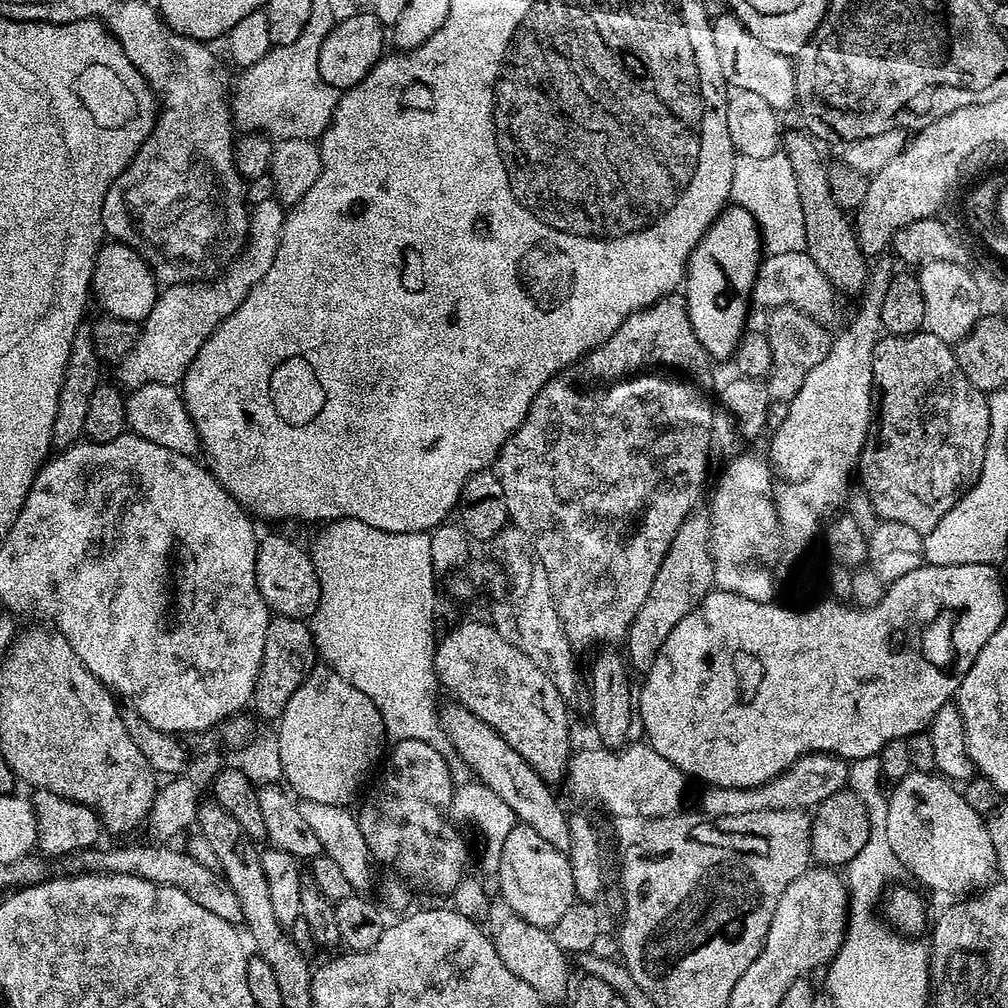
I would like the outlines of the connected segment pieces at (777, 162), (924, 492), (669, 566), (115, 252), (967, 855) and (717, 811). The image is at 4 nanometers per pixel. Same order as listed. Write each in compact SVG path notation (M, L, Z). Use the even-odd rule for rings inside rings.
M782 150L768 158L751 158L738 154L734 162L734 178L730 186L733 205L744 208L760 228L763 249L769 254L800 253L806 244L805 222L799 201L794 168Z
M927 330L914 332L910 336L881 335L874 346L874 374L872 375L872 398L874 411L872 413L872 425L868 427L868 436L864 439L864 445L860 451L860 463L858 465L858 480L864 483L864 492L872 503L872 508L877 512L880 520L890 522L902 522L905 526L911 526L922 534L934 530L942 518L956 505L969 490L972 484L978 482L982 474L982 462L986 458L986 446L990 434L990 410L988 409L988 396L979 392L962 374L962 366L958 366L953 345L942 342L942 338L934 338Z
M697 510L686 518L686 522L679 527L662 566L658 568L658 575L654 578L654 586L650 586L650 594L646 602L642 602L642 610L634 618L626 637L628 652L626 660L633 669L640 674L647 674L658 650L662 650L662 642L666 642L670 630L694 610L706 598L706 594L713 591L716 583L715 558L712 556L712 518L707 511Z
M113 240L96 253L91 291L95 303L97 300L107 315L135 324L143 323L149 316L160 293L158 281L146 261L132 247Z
M911 770L891 785L886 814L890 850L894 850L901 869L926 887L936 892L975 893L996 872L996 855L985 817L970 808L959 787L944 778L928 780L928 775L924 770Z
M811 752L800 756L786 771L752 788L705 787L704 797L699 807L710 816L733 816L734 814L754 813L762 809L814 808L826 798L841 791L848 780L848 765L832 753Z

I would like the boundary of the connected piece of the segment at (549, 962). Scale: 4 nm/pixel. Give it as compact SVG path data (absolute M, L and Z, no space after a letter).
M496 898L489 906L486 931L488 937L494 942L494 950L498 950L498 958L506 962L506 968L512 974L518 974L522 982L530 982L530 986L538 990L538 994L549 1006L556 1006L564 995L565 997L569 995L568 960L570 956L569 953L560 949L558 942L554 942L549 929L528 924L526 918L522 918L522 914L517 914L505 900Z

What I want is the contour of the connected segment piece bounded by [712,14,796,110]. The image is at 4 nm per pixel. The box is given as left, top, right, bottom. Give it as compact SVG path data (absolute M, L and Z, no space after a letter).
M731 14L715 17L712 20L712 33L714 34L714 47L718 50L718 62L722 65L725 85L732 87L733 84L736 92L749 91L758 94L766 98L770 106L777 110L793 107L796 104L796 65L793 57L783 56L762 46L762 42L758 42L758 38L754 38L754 34L750 34L750 30L742 26L740 19Z

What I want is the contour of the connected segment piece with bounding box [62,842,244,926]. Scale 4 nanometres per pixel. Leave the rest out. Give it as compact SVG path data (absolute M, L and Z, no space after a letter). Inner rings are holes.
M151 842L152 844L126 844L122 848L104 848L105 846L97 846L95 848L81 848L78 852L71 852L70 855L63 857L62 864L64 864L63 871L68 874L99 874L105 876L106 874L130 874L138 878L146 878L150 882L154 882L158 886L174 886L178 890L182 890L186 894L186 898L194 898L194 902L198 902L198 906L203 906L206 910L210 910L210 914L218 914L218 918L222 918L226 922L240 926L244 923L244 915L242 914L242 902L238 902L238 894L234 894L234 890L230 886L230 882L224 877L223 872L215 872L214 870L206 870L206 866L201 866L199 862L194 862L194 858L190 858L187 850L180 852L176 848L168 848L172 846L165 846L160 842Z

